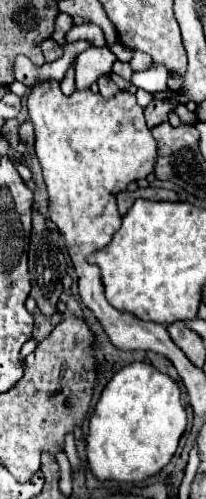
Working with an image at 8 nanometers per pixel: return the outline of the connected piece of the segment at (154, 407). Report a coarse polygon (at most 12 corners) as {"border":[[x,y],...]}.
{"border":[[144,362],[112,376],[86,436],[98,480],[138,482],[184,430],[178,384]]}

